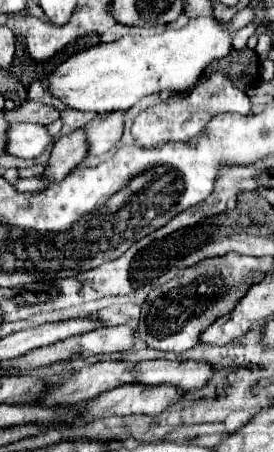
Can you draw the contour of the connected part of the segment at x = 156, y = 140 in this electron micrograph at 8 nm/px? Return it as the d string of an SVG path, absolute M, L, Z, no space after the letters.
M212 73L208 79L200 81L196 89L192 89L186 97L172 99L166 103L156 103L154 107L136 115L132 123L132 137L140 147L156 147L166 141L188 141L194 139L204 125L218 113L250 113L250 99L244 91L240 91L234 81L224 73Z

